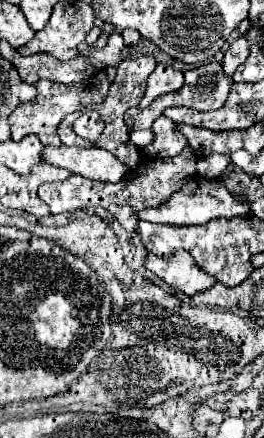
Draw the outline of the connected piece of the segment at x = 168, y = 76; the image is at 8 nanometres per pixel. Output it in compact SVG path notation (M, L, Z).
M157 64L153 74L147 80L147 90L139 106L149 106L157 96L167 92L177 92L183 86L183 72L173 70L171 66Z

